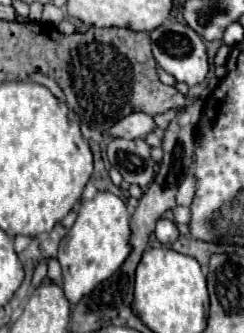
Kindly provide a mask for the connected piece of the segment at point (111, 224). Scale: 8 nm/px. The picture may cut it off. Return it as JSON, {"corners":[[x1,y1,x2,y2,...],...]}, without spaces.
{"corners":[[108,191,98,193,92,201,82,201,78,219,70,229,70,237,62,239,58,249,64,293,68,301,80,301,82,295,88,295,96,285,112,277,130,251,130,213,124,201]]}

